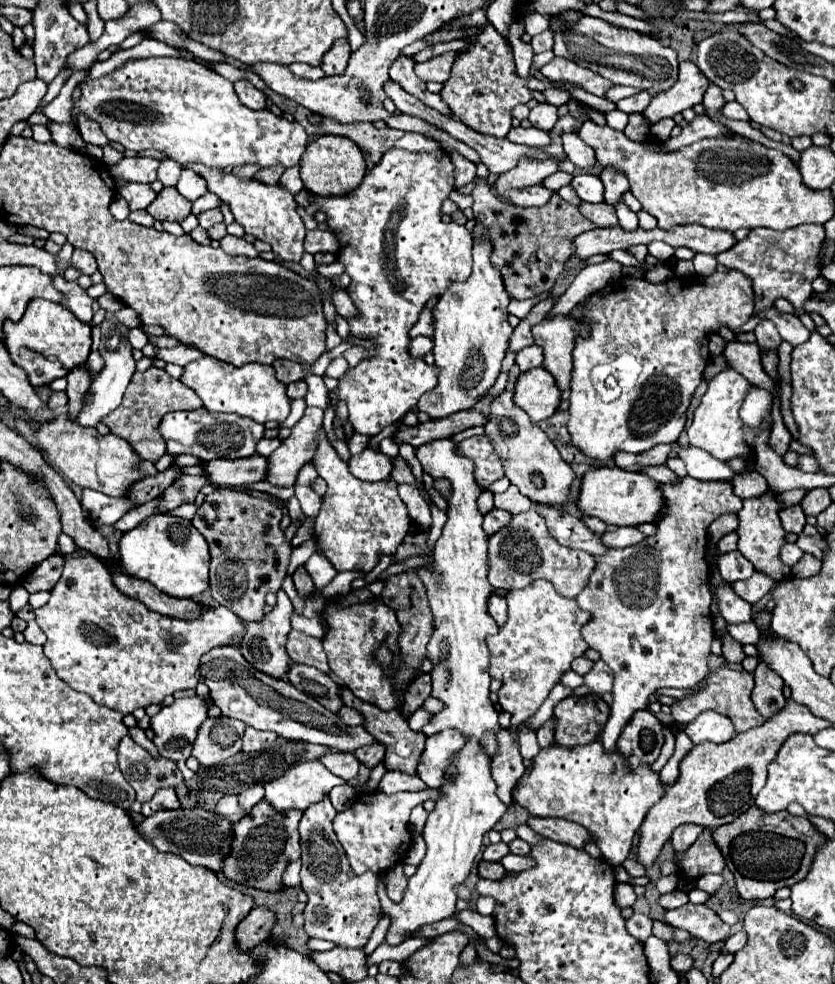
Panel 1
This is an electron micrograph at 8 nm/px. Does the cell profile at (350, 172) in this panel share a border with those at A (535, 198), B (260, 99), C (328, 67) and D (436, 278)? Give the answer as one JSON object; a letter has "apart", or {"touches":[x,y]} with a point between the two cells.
{"A":"apart","B":"apart","C":"apart","D":{"touches":[338,195]}}

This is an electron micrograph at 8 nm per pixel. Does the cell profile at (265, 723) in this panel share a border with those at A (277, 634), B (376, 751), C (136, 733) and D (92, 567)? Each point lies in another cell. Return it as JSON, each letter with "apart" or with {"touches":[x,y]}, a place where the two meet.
{"A":{"touches":[258,669]},"B":{"touches":[364,745]},"C":"apart","D":{"touches":[206,653]}}

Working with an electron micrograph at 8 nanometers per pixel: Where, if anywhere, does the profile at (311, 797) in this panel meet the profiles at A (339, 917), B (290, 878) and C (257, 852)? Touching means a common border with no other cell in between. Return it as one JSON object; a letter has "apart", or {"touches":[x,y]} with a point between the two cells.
{"A":{"touches":[316,802]},"B":"apart","C":{"touches":[278,810]}}

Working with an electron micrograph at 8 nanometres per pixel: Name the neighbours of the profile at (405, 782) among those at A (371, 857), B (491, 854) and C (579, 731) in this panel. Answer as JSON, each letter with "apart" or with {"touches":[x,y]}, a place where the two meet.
{"A":{"touches":[401,791]},"B":"apart","C":"apart"}

